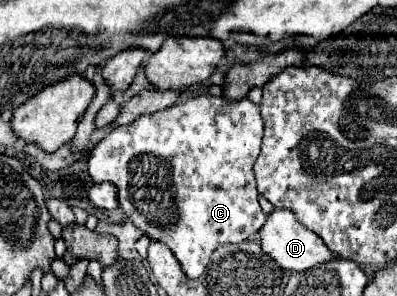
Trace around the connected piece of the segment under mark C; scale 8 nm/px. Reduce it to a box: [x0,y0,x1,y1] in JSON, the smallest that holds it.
[88,94,266,278]

